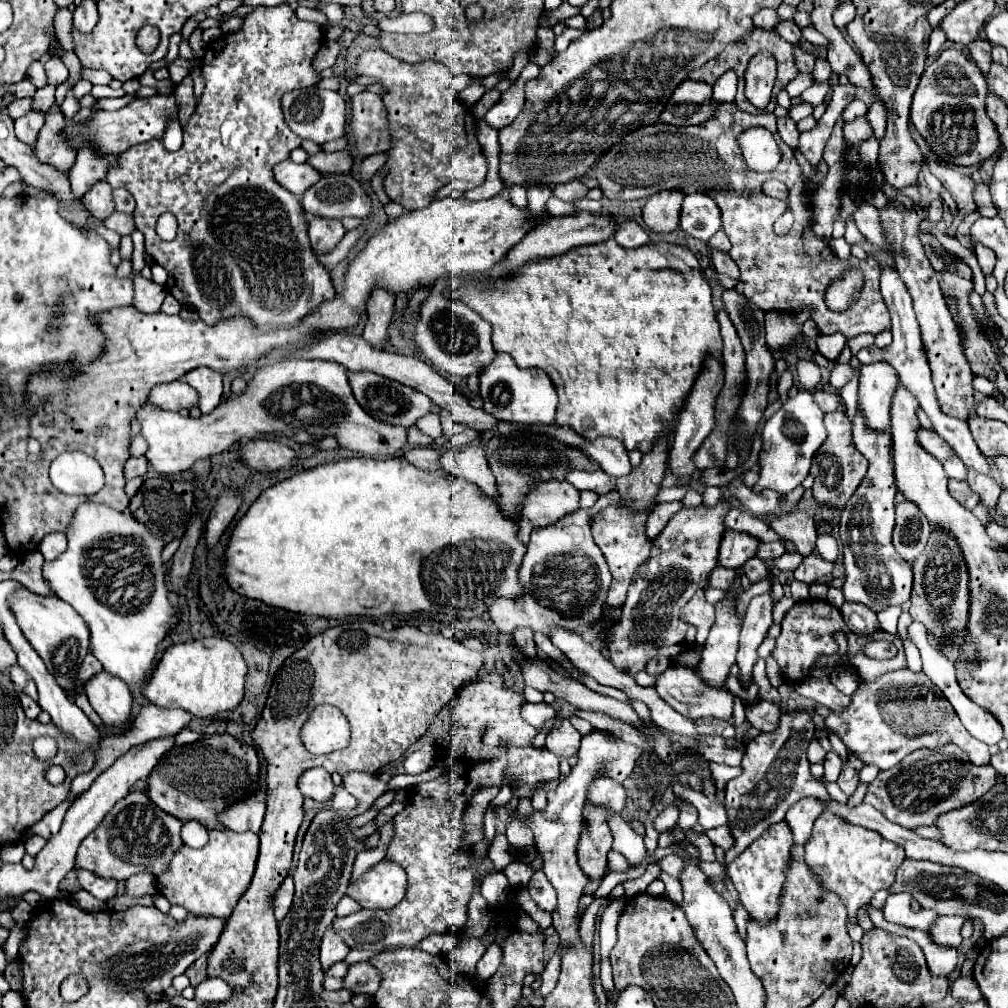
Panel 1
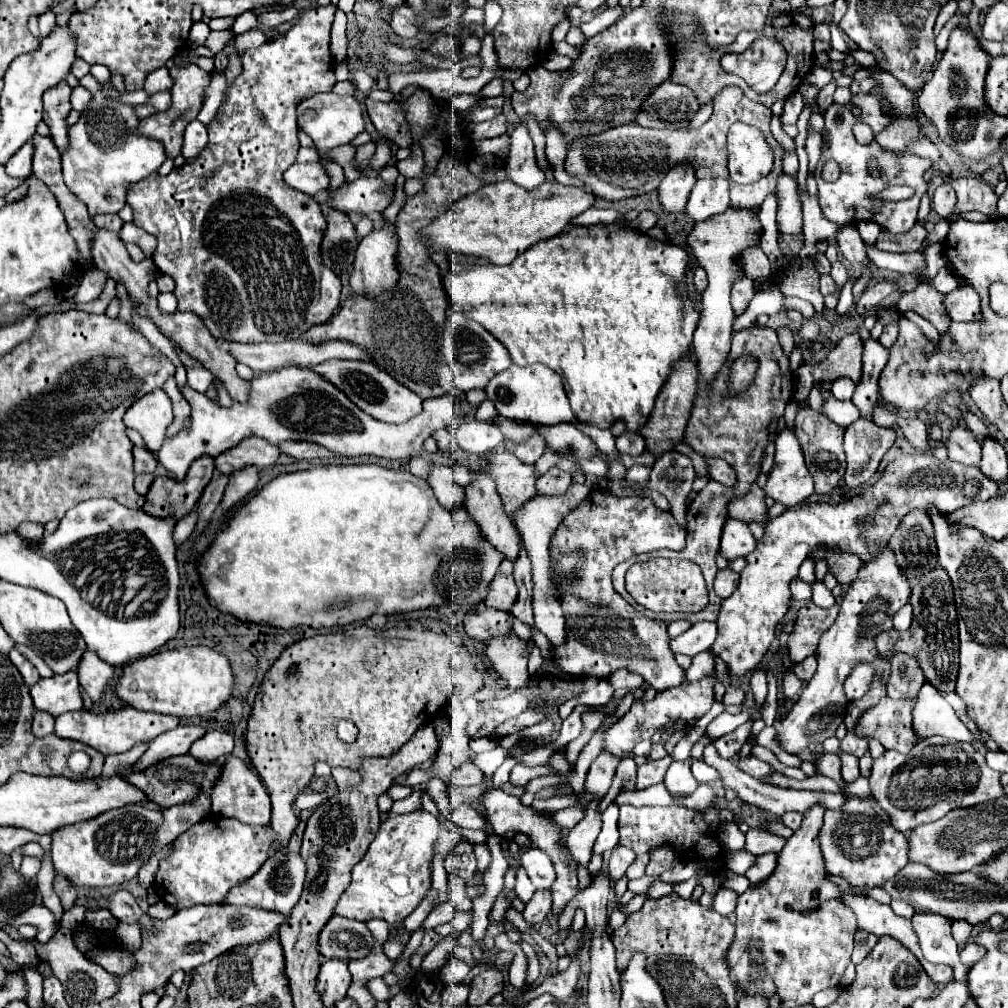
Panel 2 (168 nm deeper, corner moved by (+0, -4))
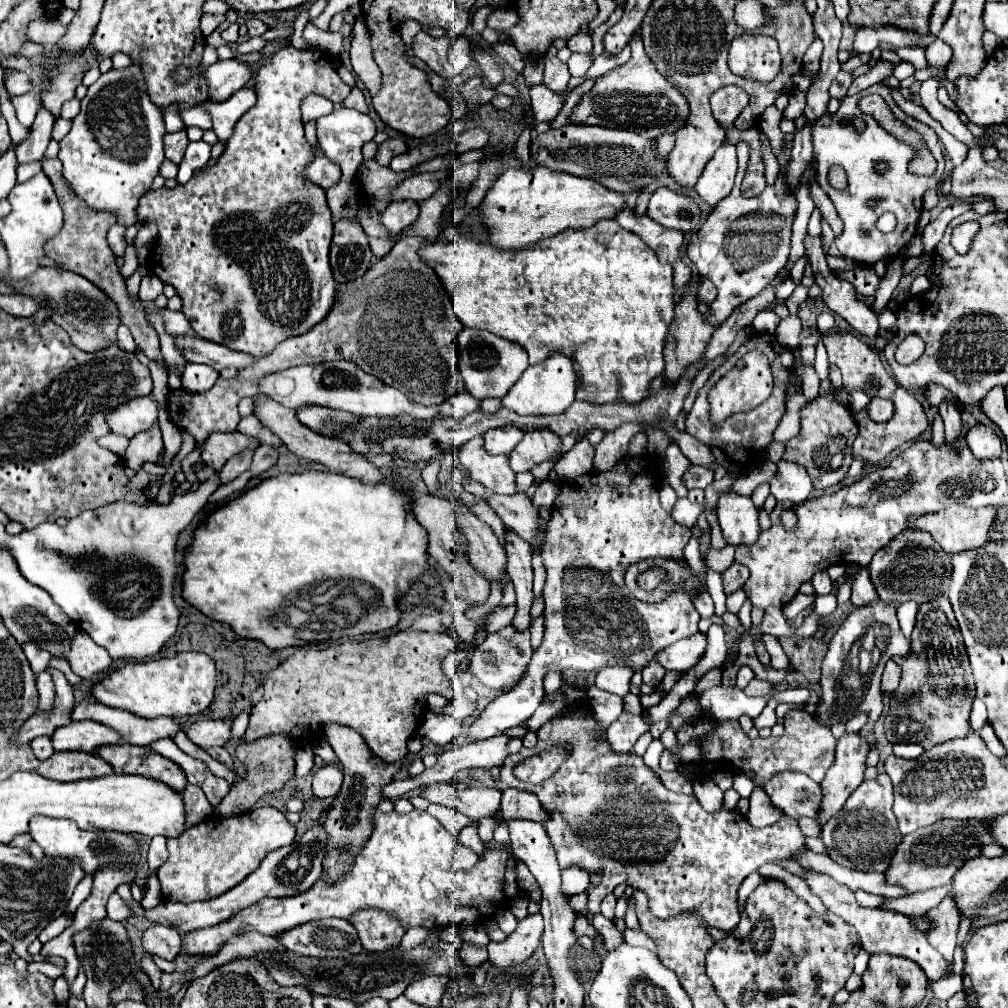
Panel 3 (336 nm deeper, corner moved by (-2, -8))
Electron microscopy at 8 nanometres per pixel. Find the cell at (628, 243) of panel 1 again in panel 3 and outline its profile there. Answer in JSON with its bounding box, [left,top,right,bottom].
[647,188,701,234]

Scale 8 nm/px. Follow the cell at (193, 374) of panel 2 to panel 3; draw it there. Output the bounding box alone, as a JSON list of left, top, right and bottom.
[183,364,219,394]

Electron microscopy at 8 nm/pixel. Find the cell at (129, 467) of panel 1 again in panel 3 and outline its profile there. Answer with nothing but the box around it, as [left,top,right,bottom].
[123,424,163,472]

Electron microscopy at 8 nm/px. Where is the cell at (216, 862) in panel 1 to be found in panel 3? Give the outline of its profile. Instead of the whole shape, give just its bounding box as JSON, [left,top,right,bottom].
[157,806,295,904]

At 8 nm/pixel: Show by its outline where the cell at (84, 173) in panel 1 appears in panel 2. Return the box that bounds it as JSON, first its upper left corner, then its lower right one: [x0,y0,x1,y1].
[63,74,165,214]

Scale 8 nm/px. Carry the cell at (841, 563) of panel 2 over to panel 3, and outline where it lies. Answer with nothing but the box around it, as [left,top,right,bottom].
[849,568,877,606]

